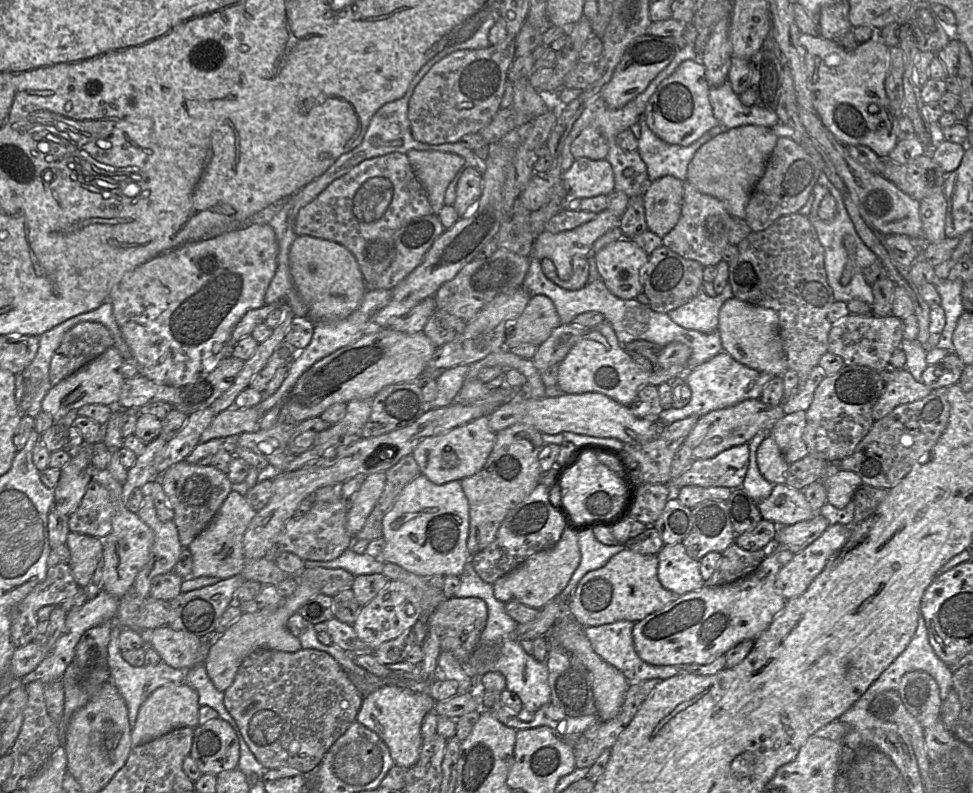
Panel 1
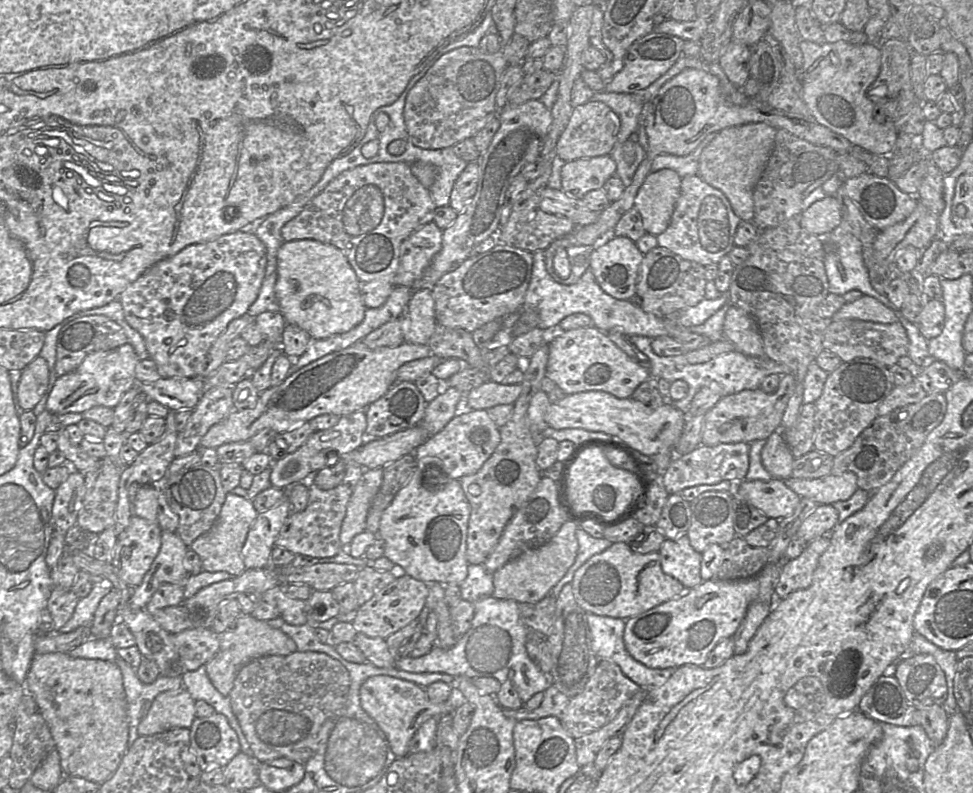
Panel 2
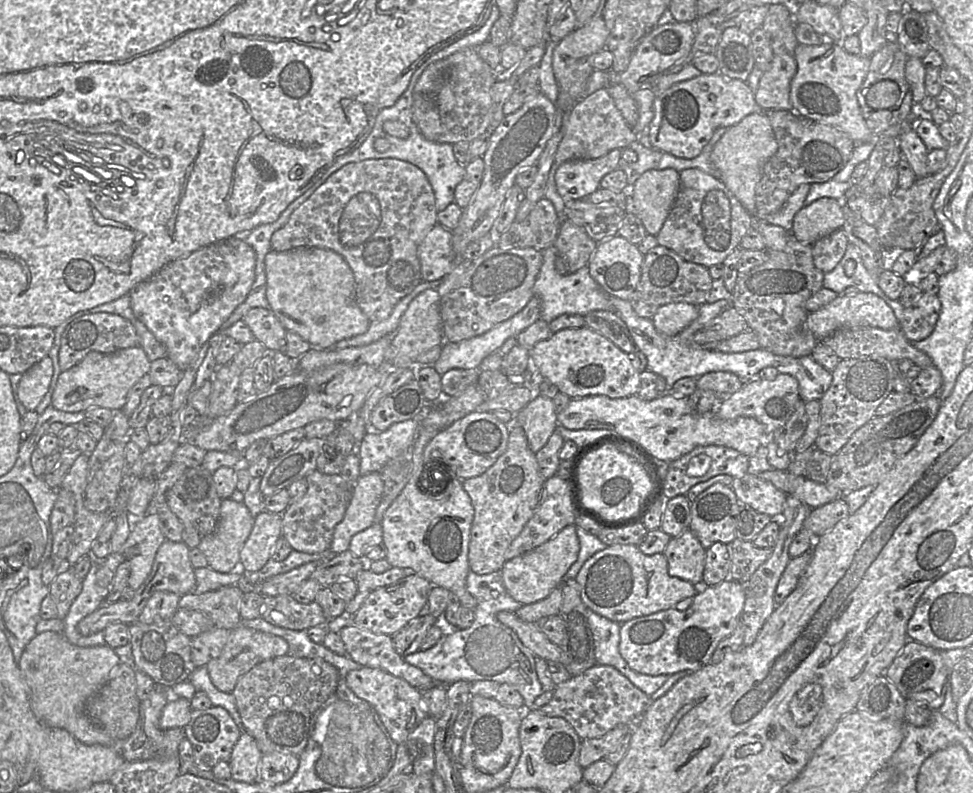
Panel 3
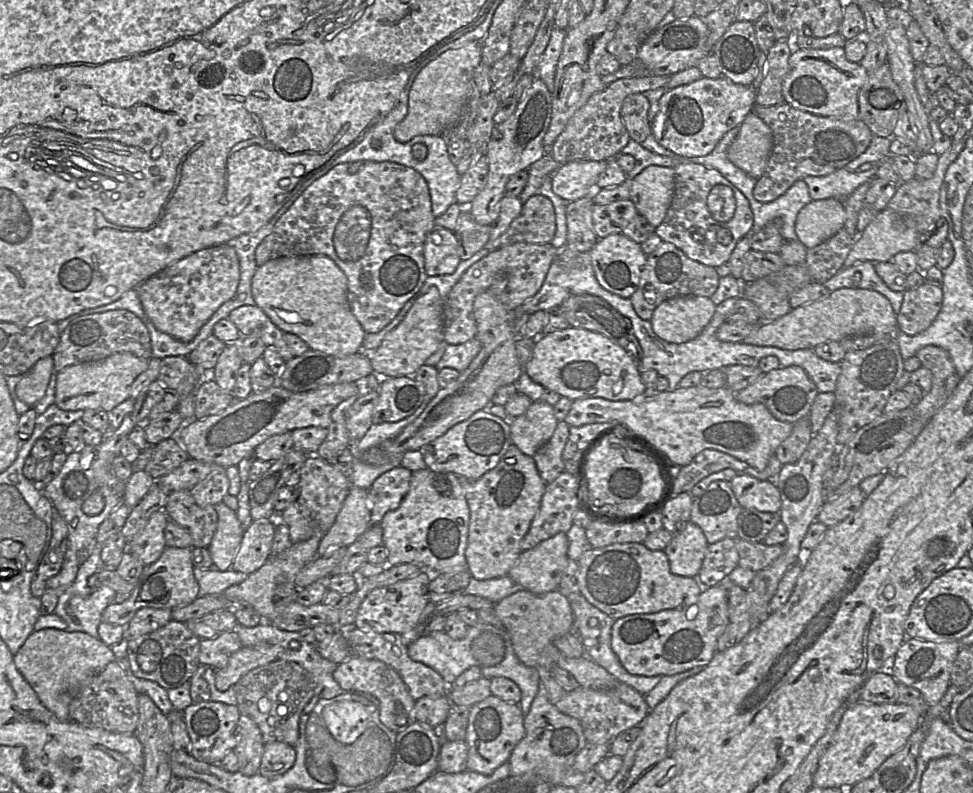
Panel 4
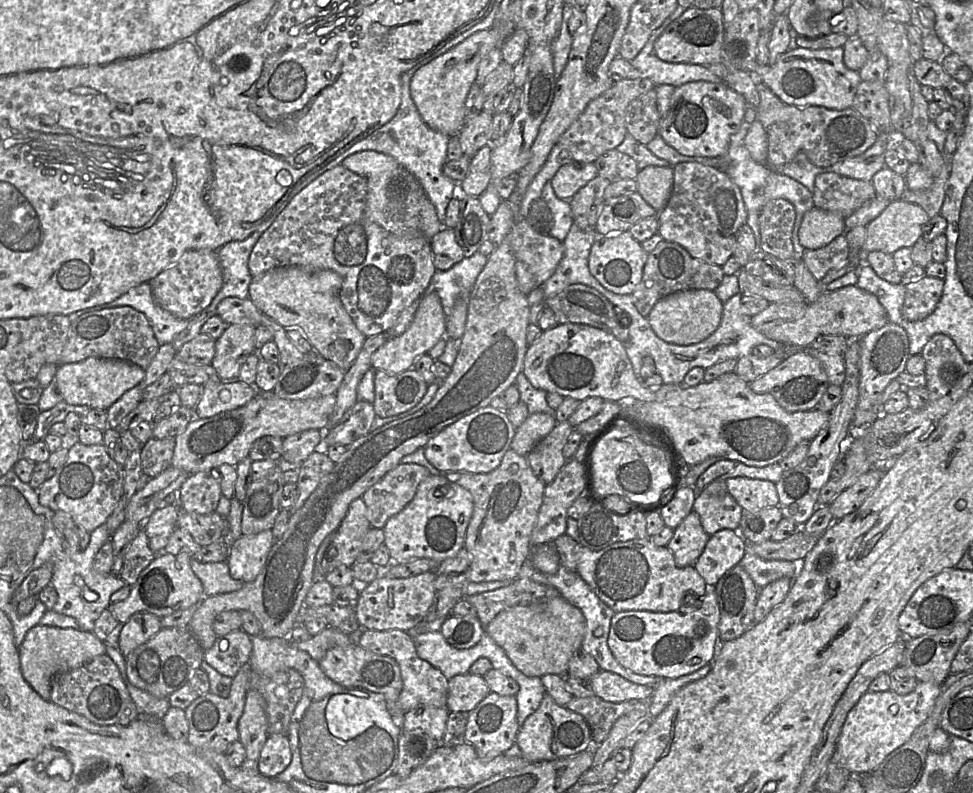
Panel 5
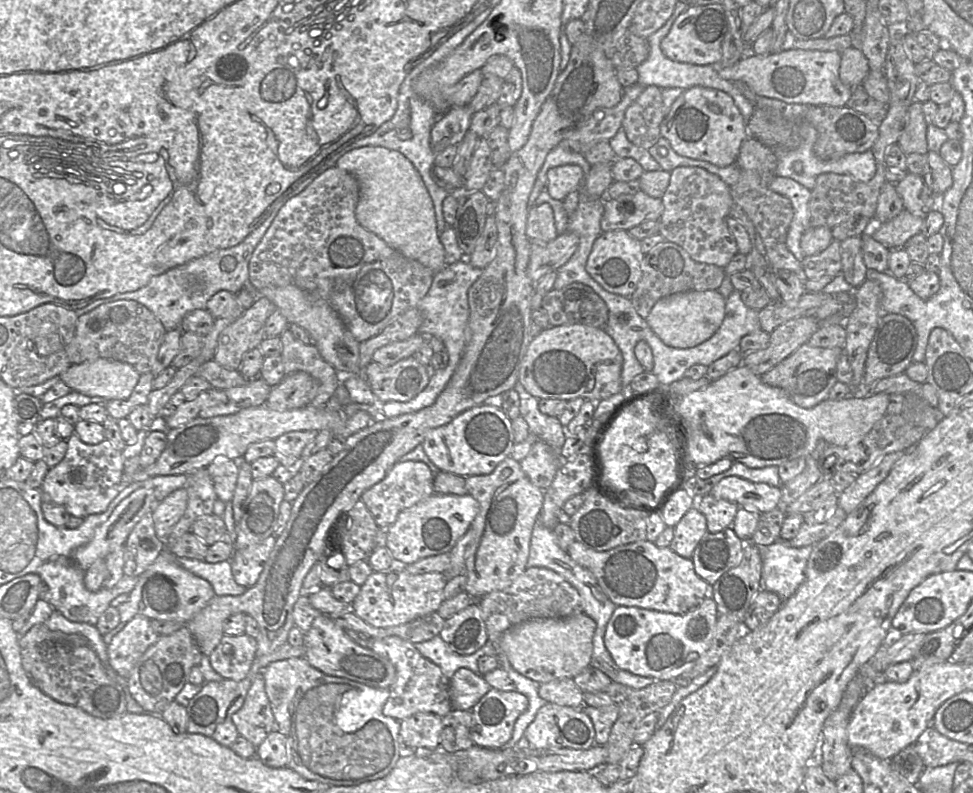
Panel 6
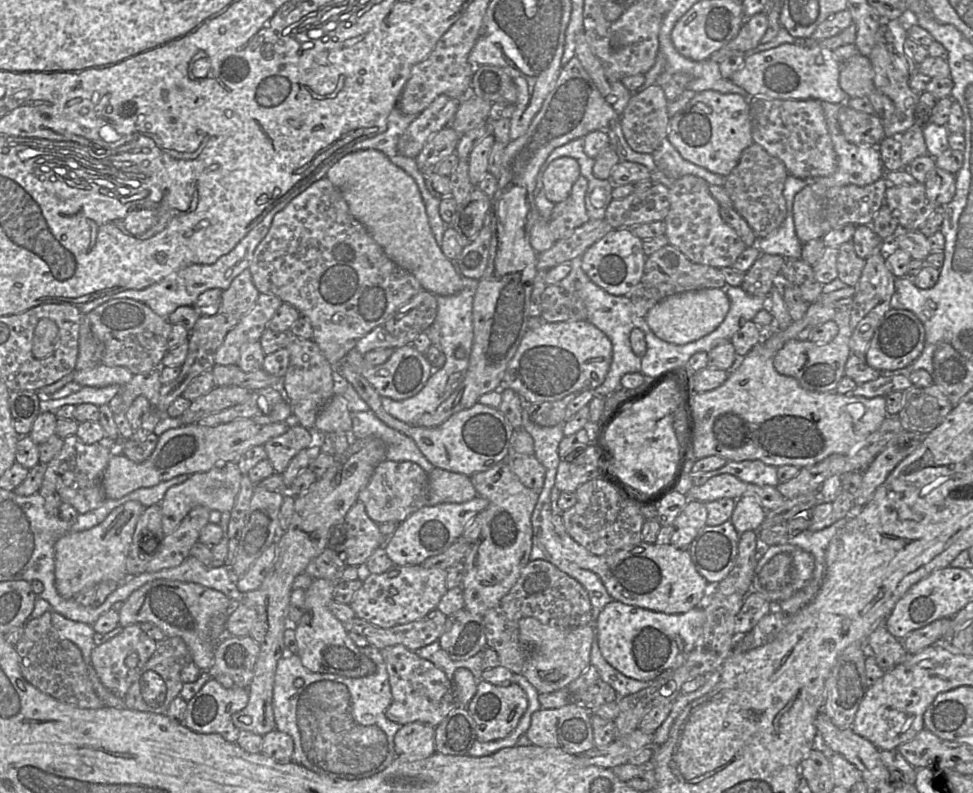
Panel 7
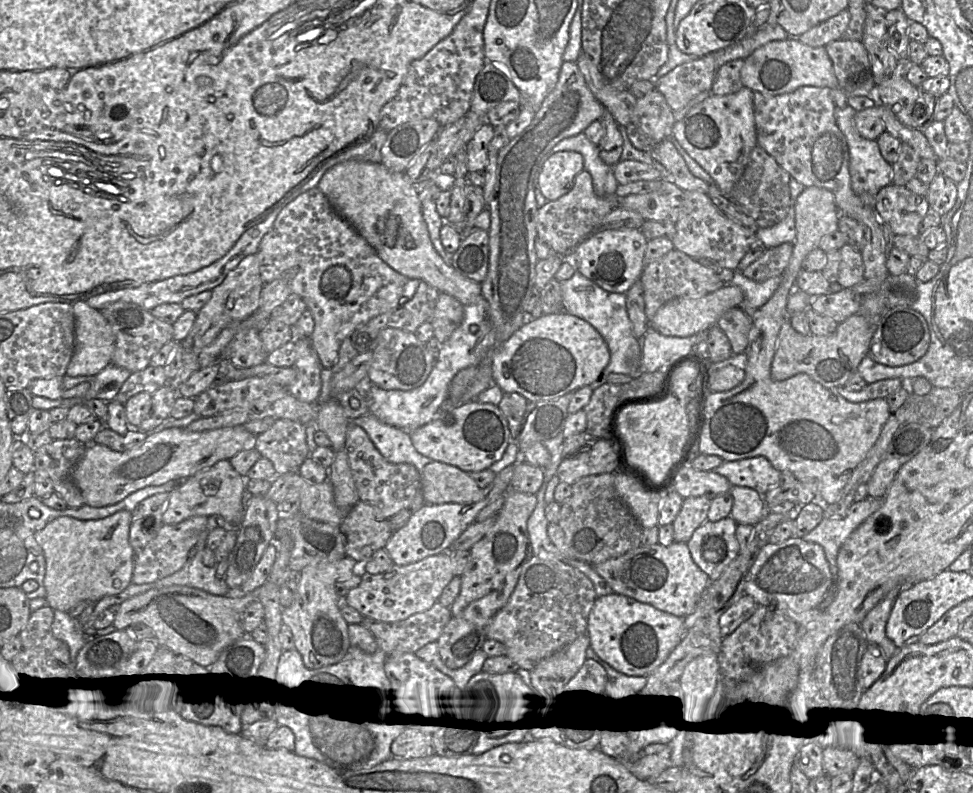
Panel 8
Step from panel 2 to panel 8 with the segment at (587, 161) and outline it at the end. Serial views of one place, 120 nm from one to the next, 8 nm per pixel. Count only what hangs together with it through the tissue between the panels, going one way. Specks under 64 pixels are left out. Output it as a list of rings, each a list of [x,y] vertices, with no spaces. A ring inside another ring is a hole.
[[[560,151],[543,163],[538,185],[548,201],[554,201],[567,194],[574,185],[576,176],[584,170],[584,158],[575,151]]]

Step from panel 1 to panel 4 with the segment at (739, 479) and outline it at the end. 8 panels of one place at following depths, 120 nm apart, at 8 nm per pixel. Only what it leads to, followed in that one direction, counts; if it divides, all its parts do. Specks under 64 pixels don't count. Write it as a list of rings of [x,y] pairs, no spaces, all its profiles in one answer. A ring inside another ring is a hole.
[[[705,449],[697,454],[686,466],[682,466],[679,472],[673,476],[671,498],[683,492],[690,492],[703,478],[723,469],[733,469],[742,473],[749,465],[724,452]]]

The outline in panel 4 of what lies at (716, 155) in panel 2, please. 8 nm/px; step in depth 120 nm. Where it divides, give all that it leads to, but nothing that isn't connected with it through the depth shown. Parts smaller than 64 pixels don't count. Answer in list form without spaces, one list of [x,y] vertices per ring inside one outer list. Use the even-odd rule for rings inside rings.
[[[752,111],[740,125],[740,130],[727,151],[728,159],[757,180],[765,172],[773,148],[770,127]]]

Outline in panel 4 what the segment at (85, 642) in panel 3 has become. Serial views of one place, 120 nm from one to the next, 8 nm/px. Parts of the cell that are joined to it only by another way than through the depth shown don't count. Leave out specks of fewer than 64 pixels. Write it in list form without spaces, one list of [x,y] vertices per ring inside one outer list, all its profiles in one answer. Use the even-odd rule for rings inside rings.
[[[96,545],[89,558],[79,566],[75,581],[59,595],[54,612],[67,622],[66,631],[84,632],[95,638],[98,638],[98,627],[102,622],[102,613],[109,604],[114,602],[116,594],[115,590],[107,586],[91,588],[88,585],[88,579],[92,574],[108,569],[101,559],[101,548],[102,546]]]

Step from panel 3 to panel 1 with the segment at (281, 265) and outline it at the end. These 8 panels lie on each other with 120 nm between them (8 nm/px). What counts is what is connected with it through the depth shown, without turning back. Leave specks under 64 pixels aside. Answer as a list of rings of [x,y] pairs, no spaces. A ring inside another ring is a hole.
[[[297,236],[289,251],[289,270],[294,286],[308,307],[308,318],[314,323],[348,317],[360,306],[368,290],[354,255],[333,241]]]

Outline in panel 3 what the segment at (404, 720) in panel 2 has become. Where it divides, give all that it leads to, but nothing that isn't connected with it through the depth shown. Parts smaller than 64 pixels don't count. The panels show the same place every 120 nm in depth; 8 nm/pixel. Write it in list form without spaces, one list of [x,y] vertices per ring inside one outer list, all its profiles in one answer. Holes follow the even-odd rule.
[[[363,666],[350,671],[346,677],[346,683],[355,695],[368,702],[377,711],[381,721],[397,744],[405,741],[409,734],[428,717],[422,704],[422,692],[404,679],[384,670]]]

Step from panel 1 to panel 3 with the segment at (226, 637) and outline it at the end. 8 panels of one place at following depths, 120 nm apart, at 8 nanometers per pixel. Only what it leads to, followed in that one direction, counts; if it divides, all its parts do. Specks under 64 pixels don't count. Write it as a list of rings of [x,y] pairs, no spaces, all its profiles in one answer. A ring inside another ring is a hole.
[[[240,624],[231,630],[221,654],[210,660],[206,668],[213,685],[222,692],[230,693],[234,690],[238,679],[255,665],[265,660],[287,655],[288,649],[289,644],[285,639]]]

